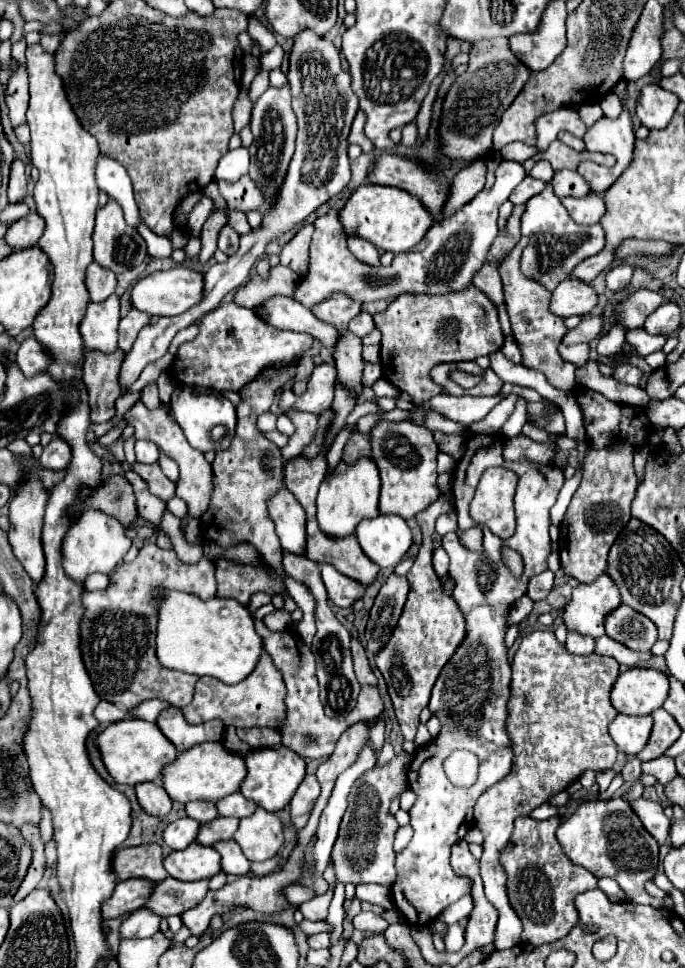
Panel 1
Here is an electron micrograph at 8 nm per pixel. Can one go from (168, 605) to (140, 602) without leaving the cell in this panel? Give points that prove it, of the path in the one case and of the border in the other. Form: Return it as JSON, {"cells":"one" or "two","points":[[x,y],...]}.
{"cells":"two","points":[[157,593],[154,595],[156,617],[158,620],[156,627],[156,657],[169,670],[186,672],[187,674],[194,674],[199,677]]}

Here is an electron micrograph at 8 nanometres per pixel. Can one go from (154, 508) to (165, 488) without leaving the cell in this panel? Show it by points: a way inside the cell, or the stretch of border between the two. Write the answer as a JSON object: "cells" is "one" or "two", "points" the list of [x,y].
{"cells":"two","points":[[130,469],[141,478],[144,478],[144,481],[147,481],[149,490],[155,496],[159,496],[159,498],[166,501]]}

